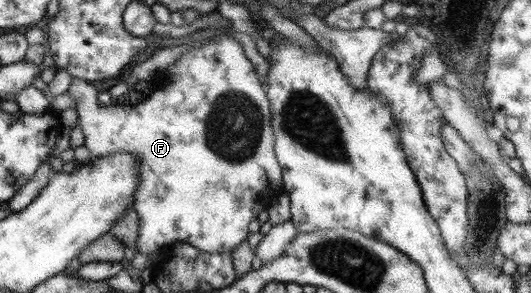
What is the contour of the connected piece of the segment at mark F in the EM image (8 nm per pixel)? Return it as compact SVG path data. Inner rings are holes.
M216 36L201 41L199 45L194 46L189 51L183 53L175 63L171 64L161 72L161 80L155 83L154 88L148 95L146 102L138 101L138 104L117 105L112 100L111 105L98 105L99 90L90 83L89 80L73 78L67 92L76 100L76 112L79 116L79 124L84 137L86 137L84 147L91 153L93 158L100 156L109 156L116 152L127 152L133 156L139 156L139 176L137 192L133 204L134 211L138 213L138 240L137 252L145 254L152 261L160 248L171 249L176 242L185 242L196 247L201 252L215 254L216 252L233 252L248 237L248 224L258 218L262 210L268 210L273 199L284 192L282 168L278 165L277 157L274 153L275 139L273 127L271 126L271 106L267 98L265 87L258 79L258 74L254 69L252 62L248 60L244 47L232 36Z

